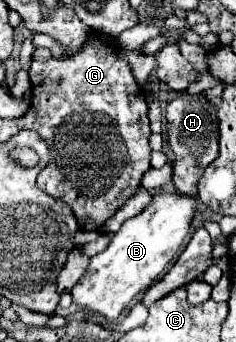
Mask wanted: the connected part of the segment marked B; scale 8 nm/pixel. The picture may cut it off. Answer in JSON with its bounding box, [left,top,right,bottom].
[72,193,196,321]

